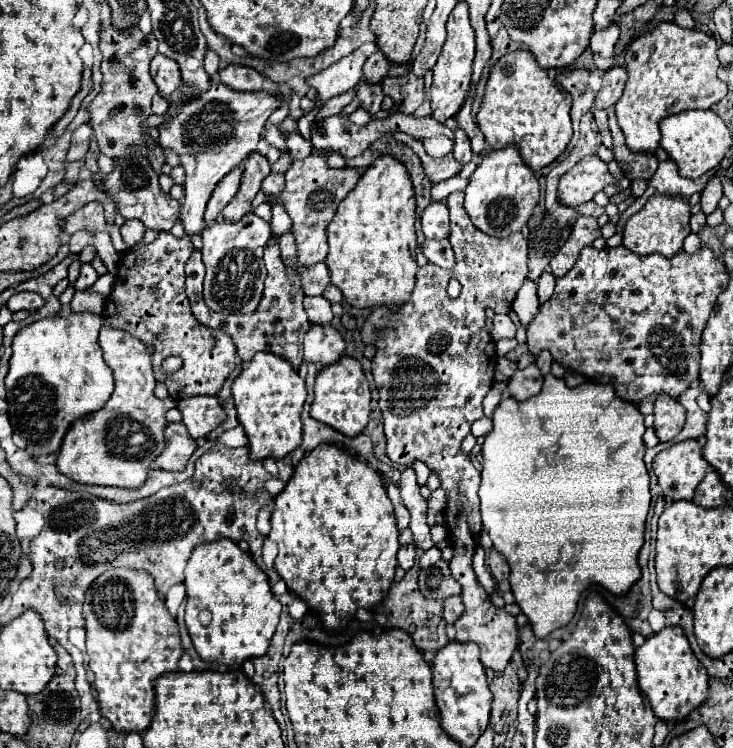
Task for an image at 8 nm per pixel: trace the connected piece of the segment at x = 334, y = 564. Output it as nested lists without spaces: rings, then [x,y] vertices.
[[[321,443],[309,451],[297,463],[295,473],[287,481],[285,489],[275,497],[269,533],[269,539],[279,547],[275,569],[287,583],[289,591],[305,599],[311,609],[319,611],[321,621],[327,629],[345,627],[345,619],[355,615],[357,609],[371,609],[381,601],[383,593],[393,583],[397,567],[397,537],[399,529],[383,477],[373,467],[369,467],[369,463],[353,457],[347,449],[339,449],[329,443]]]

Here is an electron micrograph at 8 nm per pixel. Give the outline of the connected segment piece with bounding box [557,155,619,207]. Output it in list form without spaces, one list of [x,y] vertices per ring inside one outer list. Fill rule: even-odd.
[[[597,155],[583,157],[571,171],[567,171],[559,181],[559,201],[569,207],[577,207],[593,199],[597,191],[605,185],[617,185],[619,181],[609,173],[607,163]]]

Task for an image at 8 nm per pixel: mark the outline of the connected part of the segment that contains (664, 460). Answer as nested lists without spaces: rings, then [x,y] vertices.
[[[695,439],[671,445],[653,461],[653,471],[659,477],[663,495],[671,501],[693,499],[693,491],[701,483],[709,467],[711,465],[705,461],[701,445]]]

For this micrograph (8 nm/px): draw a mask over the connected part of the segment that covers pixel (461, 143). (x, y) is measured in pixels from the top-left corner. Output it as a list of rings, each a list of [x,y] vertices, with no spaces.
[[[463,129],[455,131],[455,147],[453,147],[453,157],[461,163],[467,165],[471,163],[471,145],[469,145],[469,137],[463,133]]]

